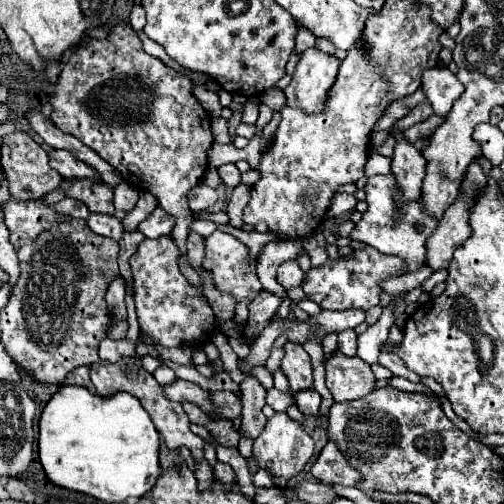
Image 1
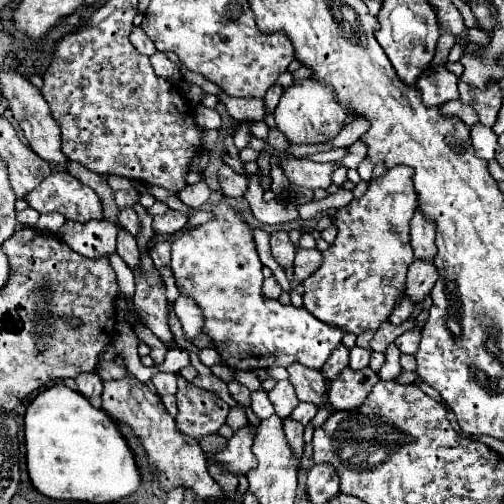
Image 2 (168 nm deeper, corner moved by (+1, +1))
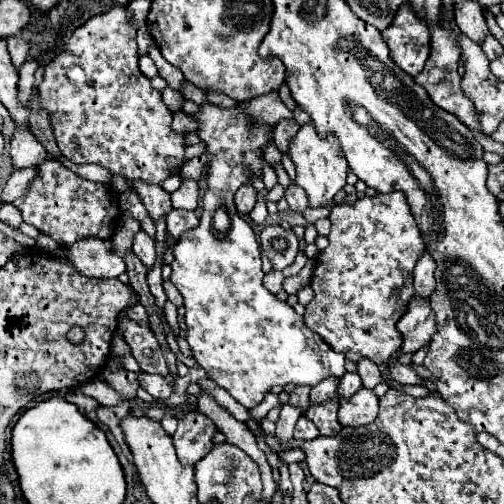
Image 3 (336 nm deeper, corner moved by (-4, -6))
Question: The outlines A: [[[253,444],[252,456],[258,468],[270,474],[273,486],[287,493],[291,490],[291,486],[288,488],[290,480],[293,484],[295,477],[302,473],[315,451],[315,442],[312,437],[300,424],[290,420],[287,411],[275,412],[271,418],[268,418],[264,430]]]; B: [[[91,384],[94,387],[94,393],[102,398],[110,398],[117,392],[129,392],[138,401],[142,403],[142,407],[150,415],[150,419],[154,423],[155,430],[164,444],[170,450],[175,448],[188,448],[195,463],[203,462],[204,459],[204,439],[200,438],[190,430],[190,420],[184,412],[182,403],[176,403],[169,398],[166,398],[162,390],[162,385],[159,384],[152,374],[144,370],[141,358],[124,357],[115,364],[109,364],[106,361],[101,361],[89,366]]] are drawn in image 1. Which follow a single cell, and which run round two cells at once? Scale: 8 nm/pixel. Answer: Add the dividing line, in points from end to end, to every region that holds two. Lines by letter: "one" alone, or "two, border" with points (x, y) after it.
A: one
B: one

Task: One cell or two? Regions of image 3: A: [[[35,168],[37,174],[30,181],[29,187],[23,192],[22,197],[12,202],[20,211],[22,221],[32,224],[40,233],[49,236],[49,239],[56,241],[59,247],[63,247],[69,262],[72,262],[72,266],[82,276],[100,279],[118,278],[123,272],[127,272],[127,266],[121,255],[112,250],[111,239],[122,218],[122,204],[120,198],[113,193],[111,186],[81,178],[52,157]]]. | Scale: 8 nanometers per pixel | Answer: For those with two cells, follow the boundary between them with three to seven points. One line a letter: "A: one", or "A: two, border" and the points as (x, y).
A: two, border (110, 241), (99, 238), (85, 238), (74, 242), (70, 246), (63, 247)

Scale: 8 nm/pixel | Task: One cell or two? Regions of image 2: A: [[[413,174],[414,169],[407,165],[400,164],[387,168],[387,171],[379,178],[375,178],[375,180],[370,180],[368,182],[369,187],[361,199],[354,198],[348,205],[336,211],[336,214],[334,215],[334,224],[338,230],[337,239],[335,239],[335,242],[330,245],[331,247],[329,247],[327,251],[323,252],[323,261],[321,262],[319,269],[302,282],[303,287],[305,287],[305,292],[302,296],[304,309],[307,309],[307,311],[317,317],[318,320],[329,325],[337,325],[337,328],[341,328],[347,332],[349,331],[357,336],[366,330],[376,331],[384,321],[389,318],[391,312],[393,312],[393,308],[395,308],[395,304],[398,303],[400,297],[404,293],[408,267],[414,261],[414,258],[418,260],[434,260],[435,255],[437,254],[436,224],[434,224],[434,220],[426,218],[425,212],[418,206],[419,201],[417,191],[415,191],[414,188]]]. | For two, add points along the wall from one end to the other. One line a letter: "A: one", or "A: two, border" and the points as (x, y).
A: two, border (417, 205), (409, 221), (409, 239), (414, 257)

